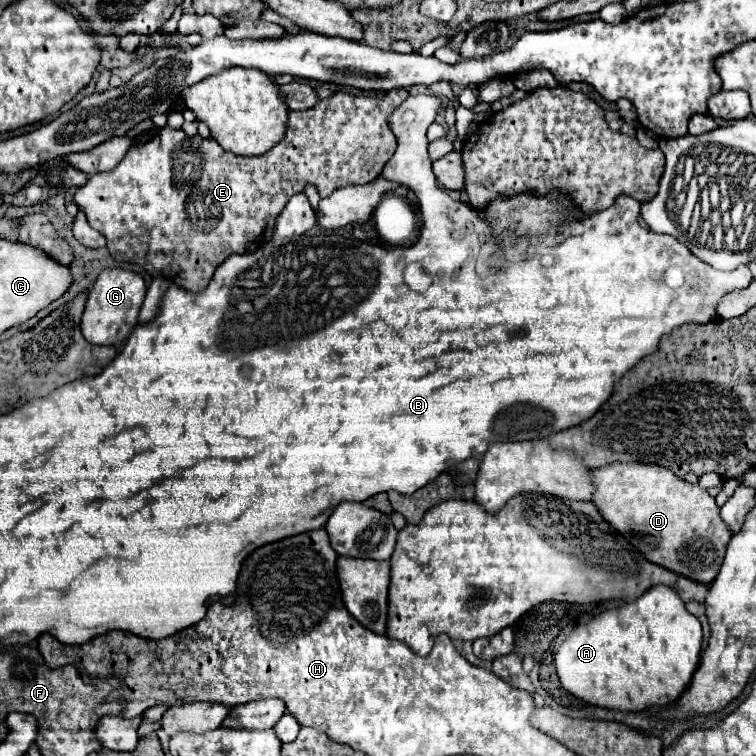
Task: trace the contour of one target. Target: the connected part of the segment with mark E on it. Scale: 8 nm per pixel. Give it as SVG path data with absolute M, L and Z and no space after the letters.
M391 89L385 93L385 97L377 99L377 97L357 97L357 95L347 95L347 93L335 93L333 97L329 99L321 99L313 109L305 109L305 111L291 111L289 113L289 125L287 125L287 133L283 137L281 143L277 143L269 153L265 155L259 155L259 157L239 157L239 155L233 155L229 151L225 151L215 139L203 139L197 135L193 137L187 137L183 133L183 129L173 129L169 125L165 125L151 141L139 145L139 147L131 147L127 151L127 155L123 157L123 161L113 169L113 171L107 171L107 173L97 173L93 177L87 179L87 185L79 187L77 193L75 193L75 203L81 211L87 213L87 221L91 223L93 229L101 231L107 239L107 249L111 253L111 257L115 261L129 261L129 263L137 263L141 265L149 275L153 277L167 277L171 279L173 283L177 283L179 287L187 289L187 291L203 291L211 277L213 277L213 271L217 269L217 265L221 265L229 255L235 255L235 253L251 253L251 251L257 251L261 245L265 245L271 237L273 237L273 227L275 227L275 219L277 215L283 211L285 203L297 195L297 193L303 193L305 185L315 185L319 195L321 197L329 197L335 189L339 187L345 187L345 185L355 185L355 183L371 183L373 179L377 179L385 167L385 163L393 157L395 153L395 147L397 147L397 141L395 141L395 135L391 133L389 129L389 115L391 111L395 111L395 107L401 105L401 101L405 101L409 97L407 89Z

